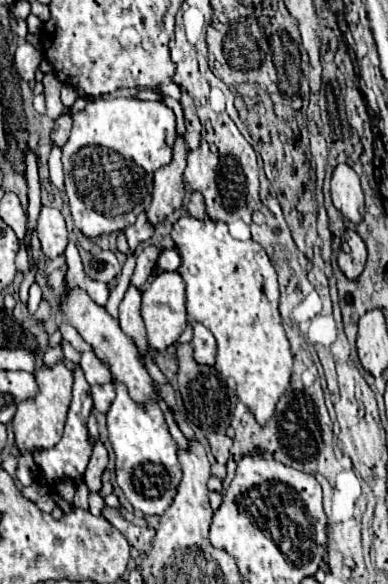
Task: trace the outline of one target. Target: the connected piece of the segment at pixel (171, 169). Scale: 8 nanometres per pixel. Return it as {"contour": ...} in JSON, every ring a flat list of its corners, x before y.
{"contour":[[177,137,173,145,173,159,169,165,161,167,155,173,155,189,153,189,153,201,147,209,147,221,155,227,157,223,163,223,167,215,177,211,185,197,185,185,183,185,183,171,185,171,185,157,187,157,187,145,183,137]]}

